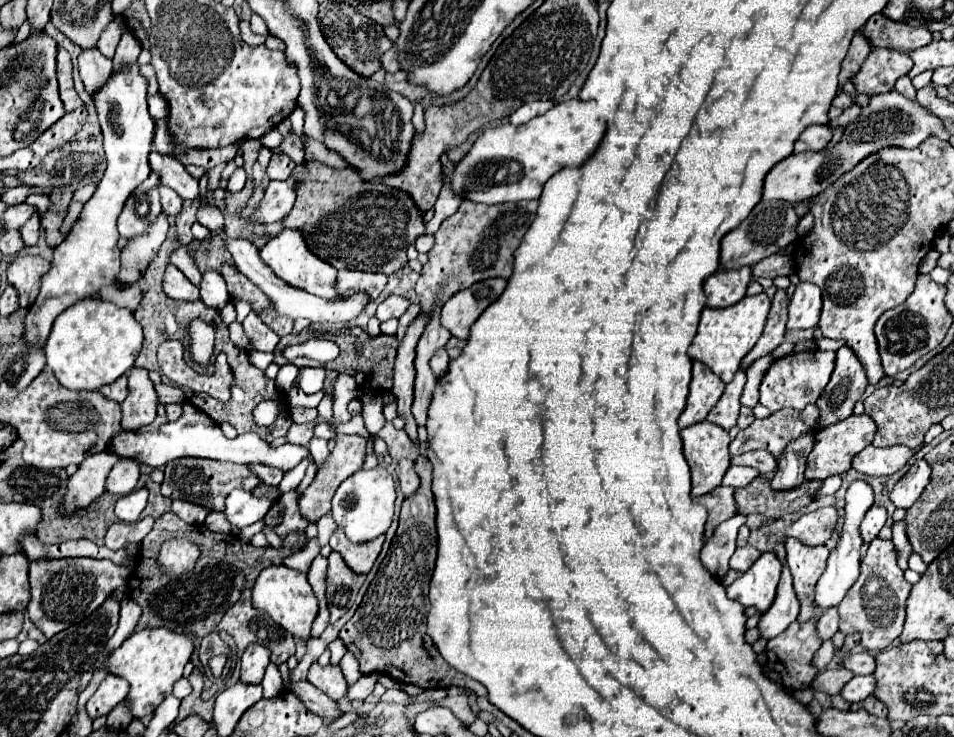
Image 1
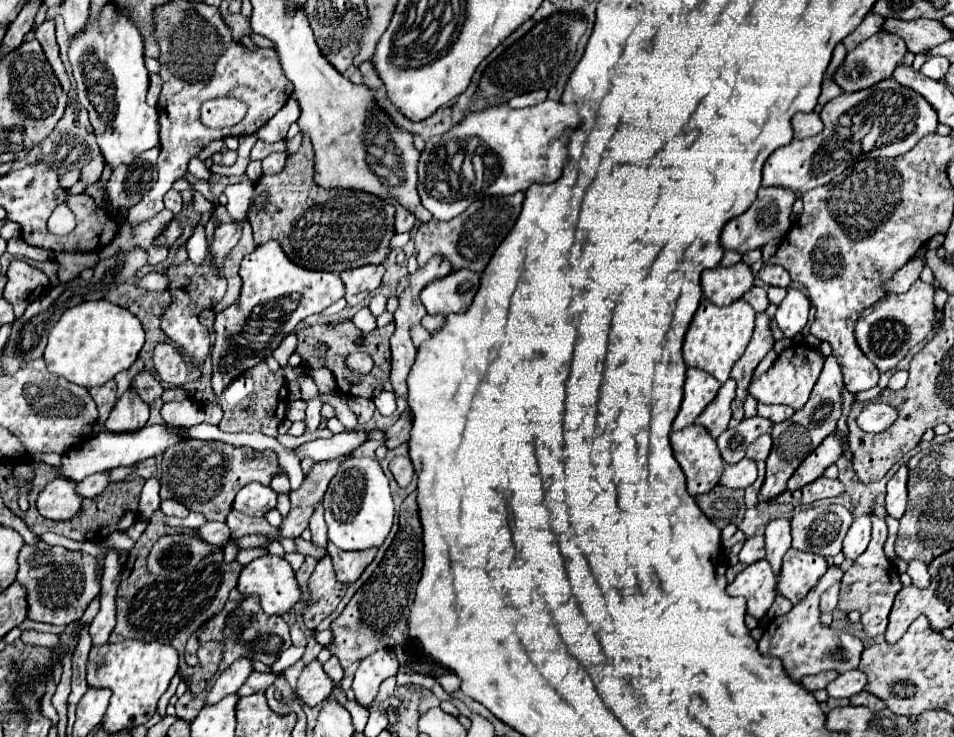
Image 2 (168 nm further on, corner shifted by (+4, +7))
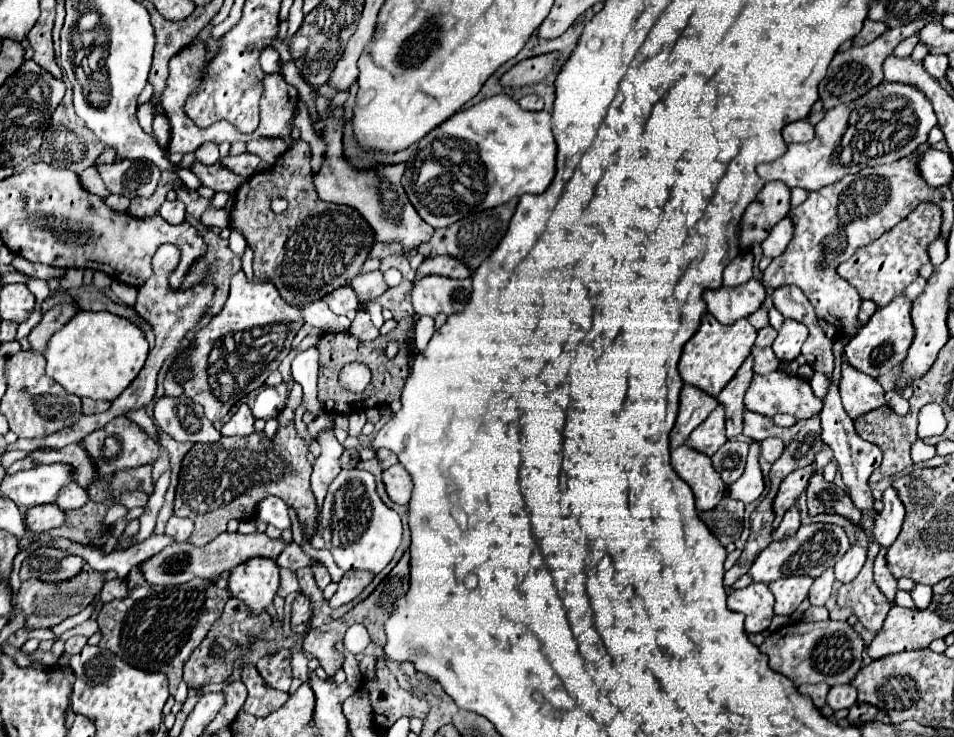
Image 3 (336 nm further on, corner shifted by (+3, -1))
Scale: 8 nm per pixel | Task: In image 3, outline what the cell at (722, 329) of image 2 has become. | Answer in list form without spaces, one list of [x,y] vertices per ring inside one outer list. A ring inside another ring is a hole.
[[[710,312],[702,316],[702,324],[698,332],[686,342],[682,350],[682,358],[678,364],[680,376],[686,384],[692,384],[712,396],[718,396],[720,390],[734,378],[746,356],[750,354],[750,348],[756,340],[756,328],[746,320],[736,320],[736,324],[724,326],[720,324]]]

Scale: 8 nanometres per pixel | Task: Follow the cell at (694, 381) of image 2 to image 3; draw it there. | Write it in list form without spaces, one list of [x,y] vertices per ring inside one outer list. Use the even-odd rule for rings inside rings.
[[[684,384],[680,392],[678,420],[670,432],[670,448],[678,448],[680,444],[684,444],[690,432],[698,424],[702,424],[716,406],[718,406],[718,400],[714,396],[708,396],[706,392],[700,392],[700,388]]]

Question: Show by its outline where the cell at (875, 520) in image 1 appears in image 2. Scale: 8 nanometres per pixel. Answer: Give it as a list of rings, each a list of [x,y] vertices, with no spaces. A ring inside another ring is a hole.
[[[869,514],[857,516],[843,540],[843,550],[841,550],[843,558],[857,560],[861,552],[867,548],[869,538],[871,538],[871,516]]]

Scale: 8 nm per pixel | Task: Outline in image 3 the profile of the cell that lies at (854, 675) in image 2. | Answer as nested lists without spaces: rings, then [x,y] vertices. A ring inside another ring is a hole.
[[[852,684],[846,686],[832,686],[828,692],[828,706],[832,710],[840,710],[840,708],[850,708],[856,702],[856,688]]]

